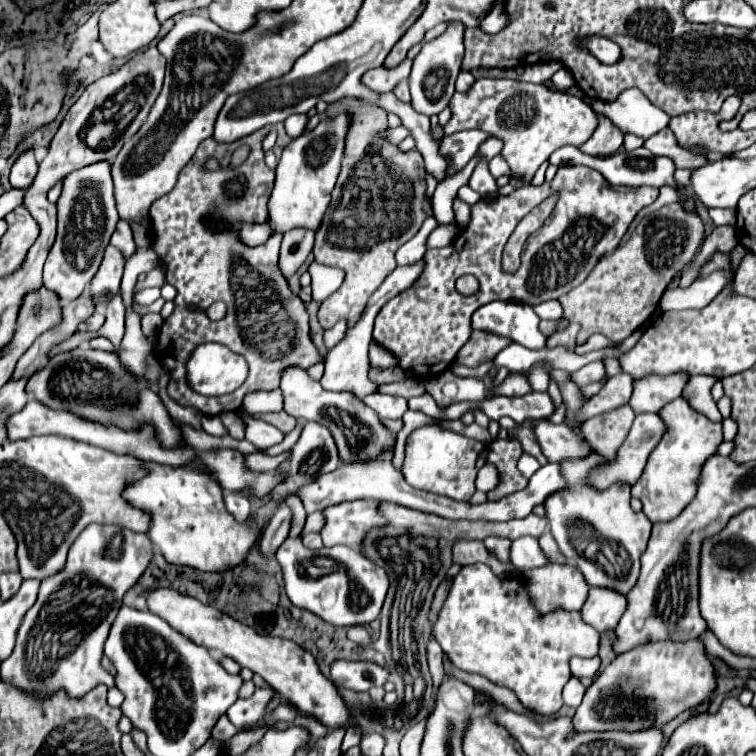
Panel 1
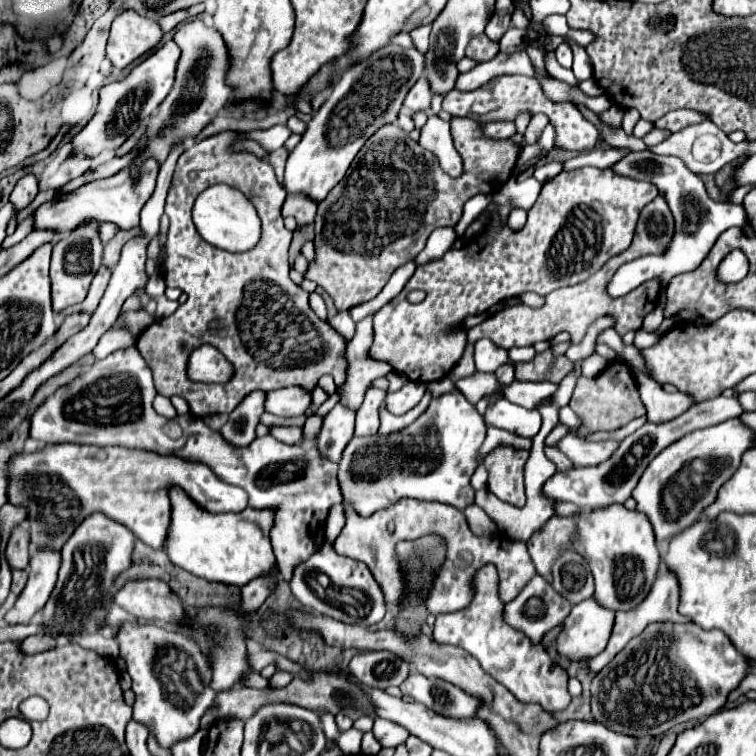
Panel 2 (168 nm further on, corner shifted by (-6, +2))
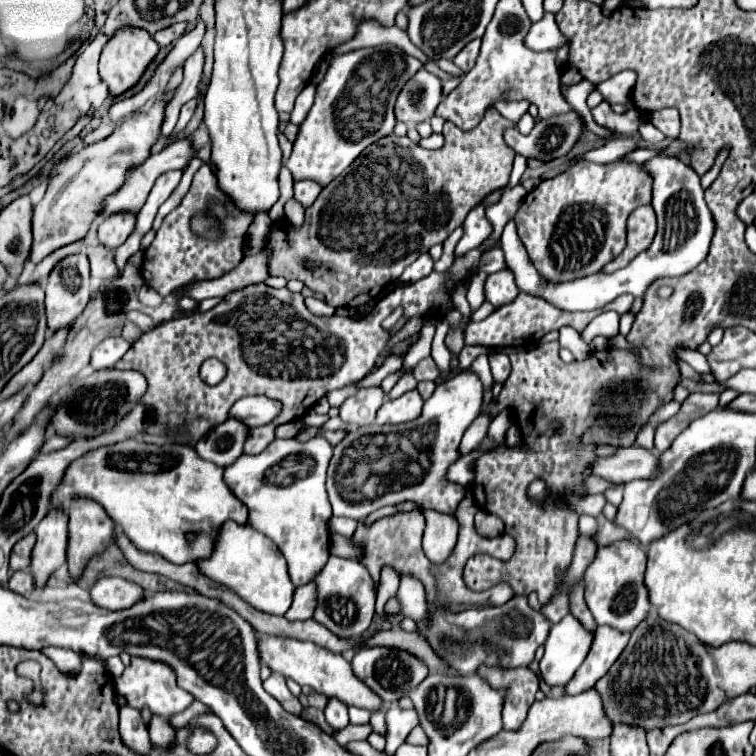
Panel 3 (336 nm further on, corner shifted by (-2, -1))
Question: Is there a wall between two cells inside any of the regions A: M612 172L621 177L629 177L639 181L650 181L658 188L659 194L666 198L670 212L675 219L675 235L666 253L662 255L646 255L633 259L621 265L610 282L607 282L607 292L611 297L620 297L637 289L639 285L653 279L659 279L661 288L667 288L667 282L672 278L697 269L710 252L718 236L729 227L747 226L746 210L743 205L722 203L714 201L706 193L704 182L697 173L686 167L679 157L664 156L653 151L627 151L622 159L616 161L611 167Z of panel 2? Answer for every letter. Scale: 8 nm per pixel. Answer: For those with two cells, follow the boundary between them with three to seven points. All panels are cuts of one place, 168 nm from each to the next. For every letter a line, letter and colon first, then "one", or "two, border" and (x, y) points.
A: one

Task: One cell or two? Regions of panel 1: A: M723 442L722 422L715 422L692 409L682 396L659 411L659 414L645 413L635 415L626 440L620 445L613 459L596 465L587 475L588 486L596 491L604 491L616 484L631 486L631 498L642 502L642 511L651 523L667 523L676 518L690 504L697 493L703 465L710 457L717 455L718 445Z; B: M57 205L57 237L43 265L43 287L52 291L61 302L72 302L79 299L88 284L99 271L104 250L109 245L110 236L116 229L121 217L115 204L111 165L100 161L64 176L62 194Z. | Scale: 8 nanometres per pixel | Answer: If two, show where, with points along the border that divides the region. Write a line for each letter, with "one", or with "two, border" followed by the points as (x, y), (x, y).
A: two, border (659, 413), (665, 426), (663, 434), (647, 456), (641, 475), (630, 485)
B: one

